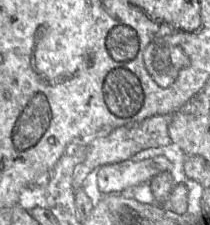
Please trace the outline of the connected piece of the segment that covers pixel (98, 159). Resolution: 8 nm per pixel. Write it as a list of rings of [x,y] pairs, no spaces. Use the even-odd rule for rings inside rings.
[[[156,115],[137,123],[128,123],[111,131],[108,135],[94,139],[87,146],[86,159],[78,164],[73,173],[74,192],[82,187],[85,178],[94,168],[129,160],[142,150],[168,146],[172,143],[169,137],[169,123],[171,115]]]

